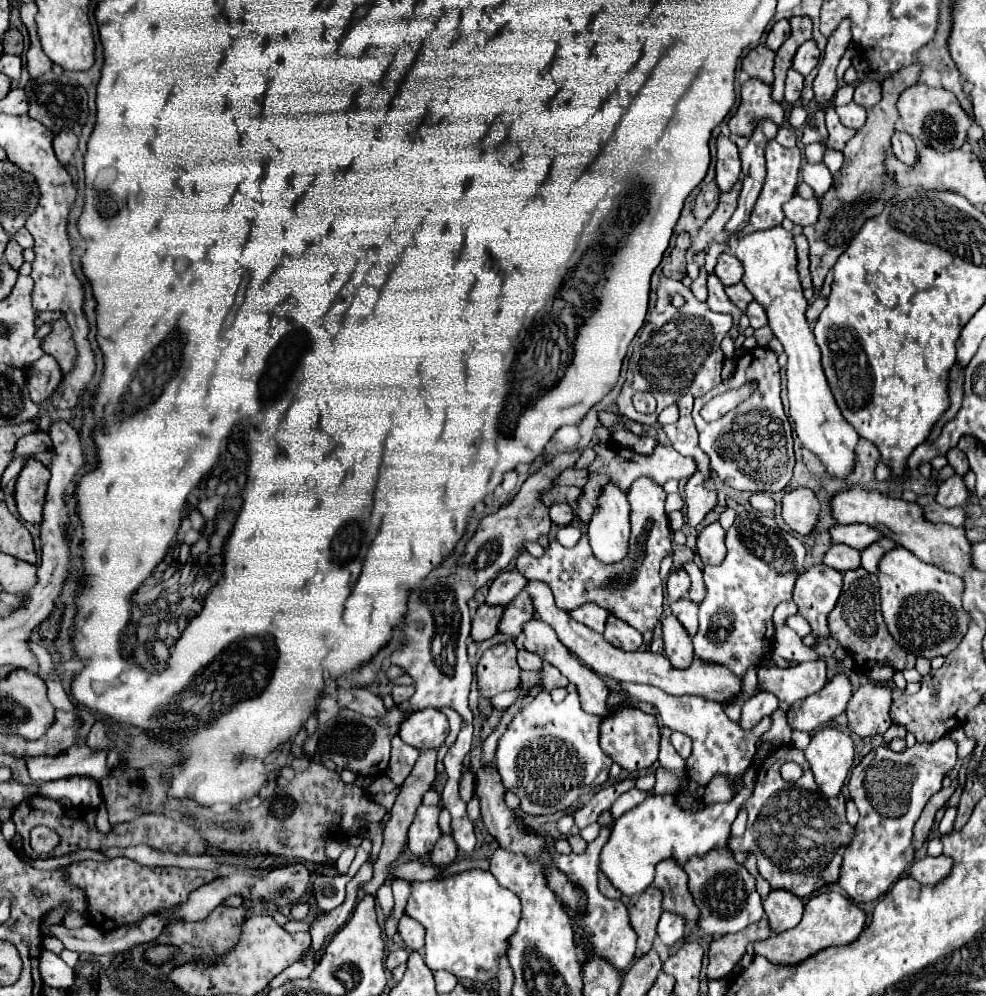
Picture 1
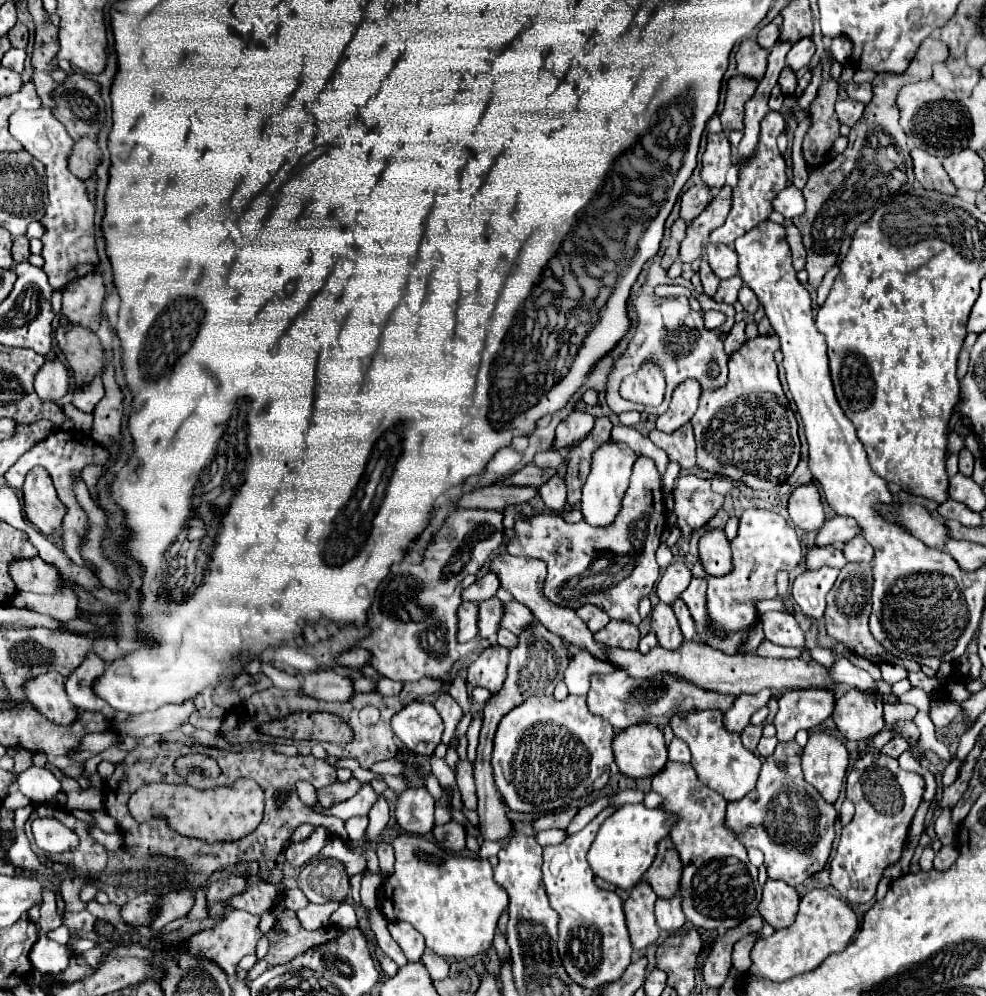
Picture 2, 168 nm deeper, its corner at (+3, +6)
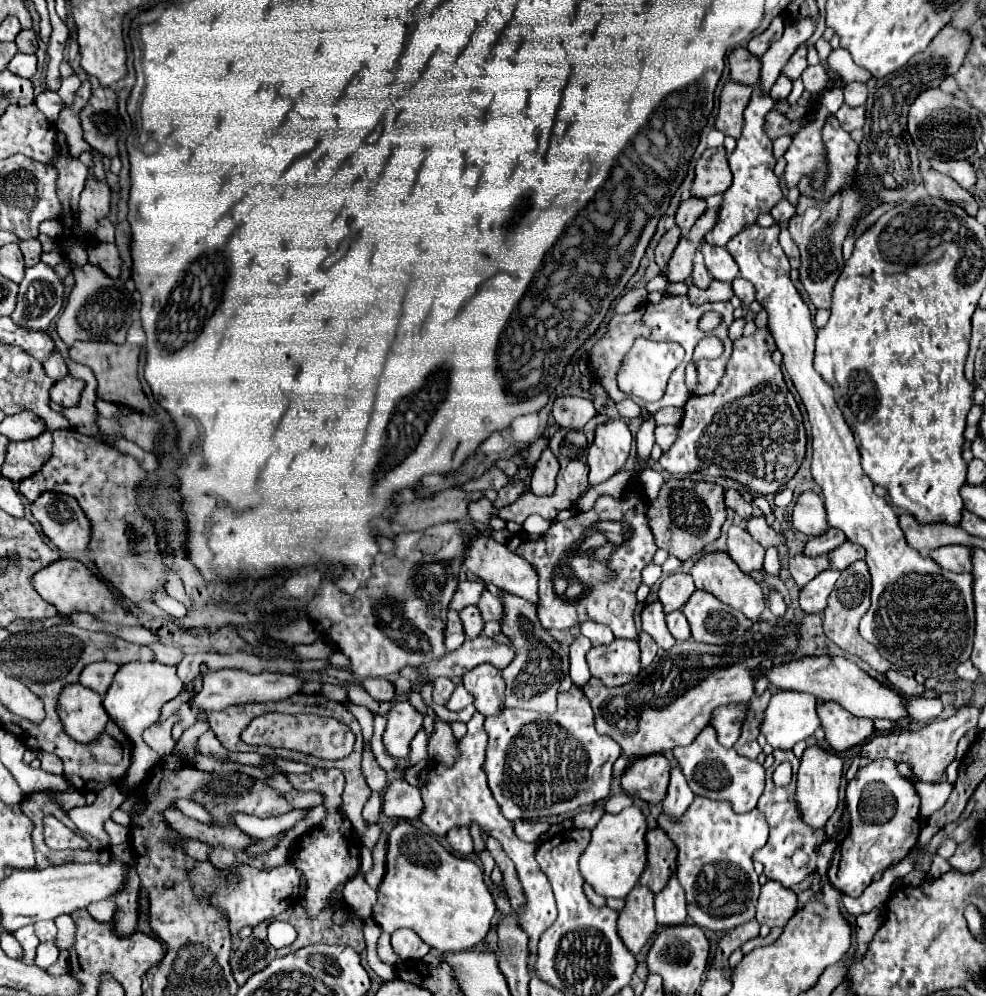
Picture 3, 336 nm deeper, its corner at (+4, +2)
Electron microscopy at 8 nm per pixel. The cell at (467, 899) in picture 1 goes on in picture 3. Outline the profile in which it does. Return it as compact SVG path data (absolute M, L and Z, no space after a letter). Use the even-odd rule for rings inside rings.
M408 821L390 831L386 875L378 887L378 903L372 909L372 917L384 933L406 927L418 933L434 951L458 953L484 941L494 913L494 895L484 883L484 871L476 861L452 855L434 837Z

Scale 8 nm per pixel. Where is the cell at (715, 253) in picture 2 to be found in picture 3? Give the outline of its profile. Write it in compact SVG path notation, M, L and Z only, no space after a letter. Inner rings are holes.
M704 245L702 255L704 255L704 263L706 263L706 267L708 267L708 271L712 273L714 279L734 281L738 277L738 265L724 247Z

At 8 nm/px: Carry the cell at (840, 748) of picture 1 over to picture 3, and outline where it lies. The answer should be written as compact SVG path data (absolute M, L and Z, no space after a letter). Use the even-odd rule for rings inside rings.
M812 745L804 751L800 759L800 769L798 769L798 785L796 785L796 801L802 811L804 823L810 827L824 827L830 815L834 813L838 805L838 787L842 779L842 759L830 751L822 749L818 745Z

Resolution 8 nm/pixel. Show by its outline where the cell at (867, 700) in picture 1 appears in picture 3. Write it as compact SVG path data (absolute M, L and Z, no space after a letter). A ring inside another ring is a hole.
M820 703L818 715L826 733L826 741L834 751L846 751L850 747L862 745L874 733L872 719L852 717L846 709L840 709L840 705L836 703Z

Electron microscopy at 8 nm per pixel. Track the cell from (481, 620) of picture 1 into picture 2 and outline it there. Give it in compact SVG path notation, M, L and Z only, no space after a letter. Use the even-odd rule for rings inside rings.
M461 603L457 609L457 641L467 643L477 637L477 605L475 603Z

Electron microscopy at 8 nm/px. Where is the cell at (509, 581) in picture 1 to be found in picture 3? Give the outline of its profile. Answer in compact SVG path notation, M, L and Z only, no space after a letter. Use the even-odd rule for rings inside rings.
M462 581L452 597L452 603L450 603L450 609L454 611L460 611L468 605L476 605L478 599L480 599L480 593L484 593L486 585L480 583L480 581Z

